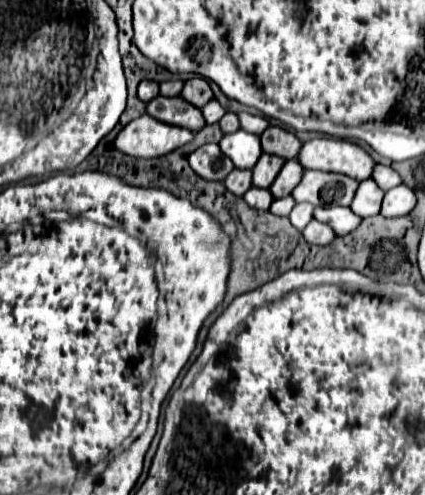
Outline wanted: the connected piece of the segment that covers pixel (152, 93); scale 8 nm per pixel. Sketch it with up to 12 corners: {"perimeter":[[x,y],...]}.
{"perimeter":[[142,81],[138,97],[144,103],[158,95],[156,81]]}

